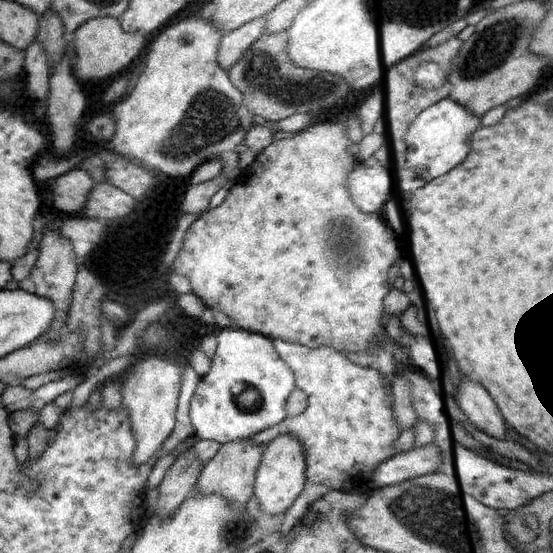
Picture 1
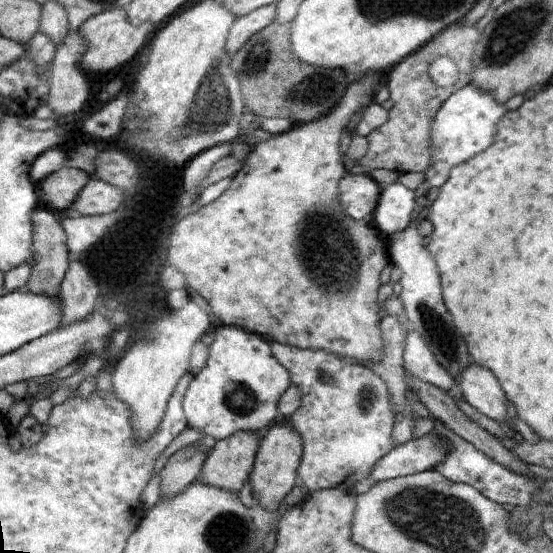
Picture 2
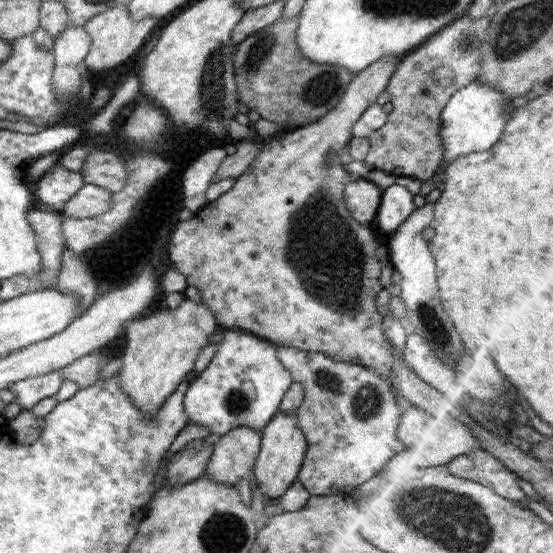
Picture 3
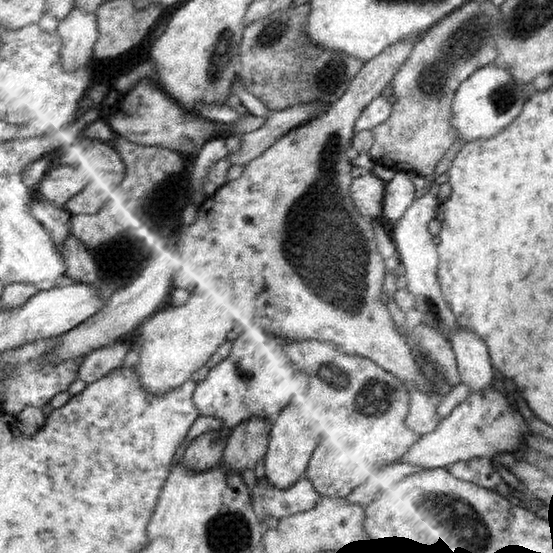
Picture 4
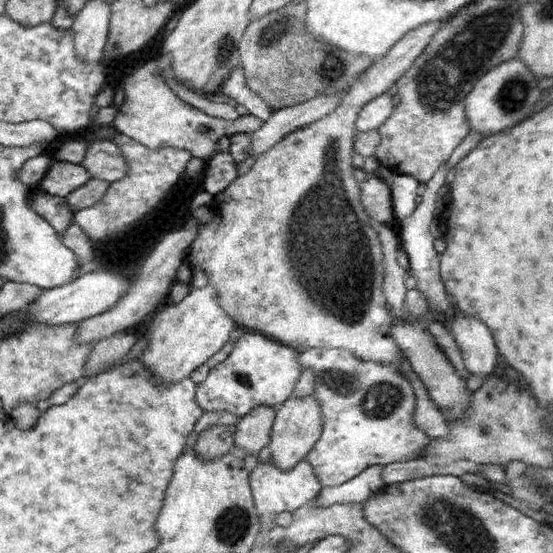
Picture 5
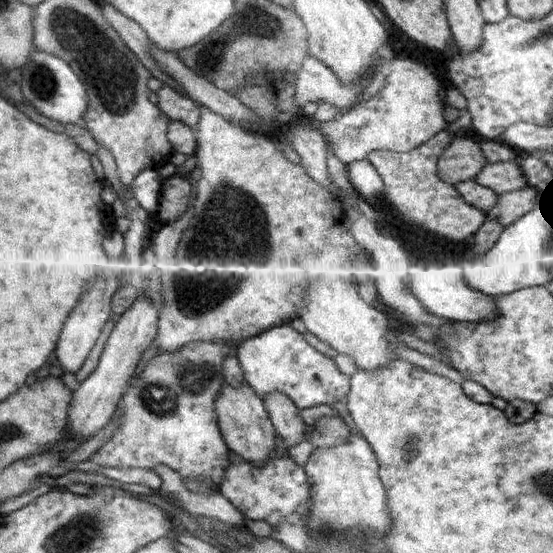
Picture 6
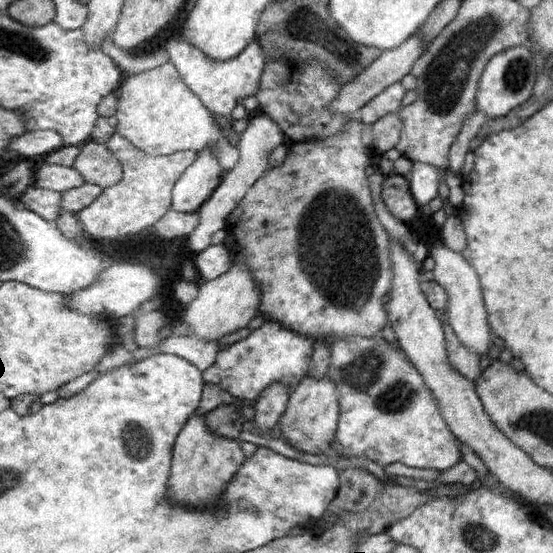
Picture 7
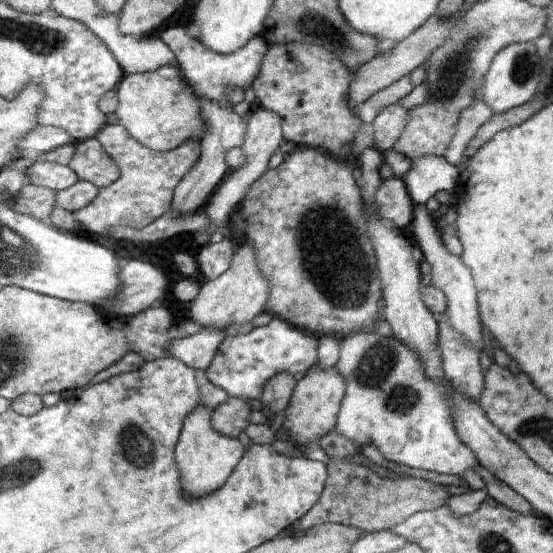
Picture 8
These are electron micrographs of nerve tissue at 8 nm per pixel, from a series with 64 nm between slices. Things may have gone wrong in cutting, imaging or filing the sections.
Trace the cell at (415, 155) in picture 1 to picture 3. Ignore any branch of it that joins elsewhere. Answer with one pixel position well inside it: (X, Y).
(474, 121)

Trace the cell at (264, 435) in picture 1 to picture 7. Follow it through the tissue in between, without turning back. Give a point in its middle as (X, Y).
(388, 413)

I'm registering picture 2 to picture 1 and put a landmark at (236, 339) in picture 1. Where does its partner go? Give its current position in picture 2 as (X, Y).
(226, 338)

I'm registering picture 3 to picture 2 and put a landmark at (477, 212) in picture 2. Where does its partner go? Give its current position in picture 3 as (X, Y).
(474, 216)

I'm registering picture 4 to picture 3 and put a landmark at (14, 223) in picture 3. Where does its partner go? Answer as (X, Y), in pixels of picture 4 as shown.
(20, 221)

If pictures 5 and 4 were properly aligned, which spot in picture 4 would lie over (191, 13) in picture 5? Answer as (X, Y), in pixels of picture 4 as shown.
(190, 9)

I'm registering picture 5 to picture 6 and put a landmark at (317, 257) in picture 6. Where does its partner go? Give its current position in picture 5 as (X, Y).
(242, 254)

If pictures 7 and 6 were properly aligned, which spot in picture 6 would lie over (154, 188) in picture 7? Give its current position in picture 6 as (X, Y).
(404, 184)

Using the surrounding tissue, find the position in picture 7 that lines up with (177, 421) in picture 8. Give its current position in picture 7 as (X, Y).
(177, 416)

